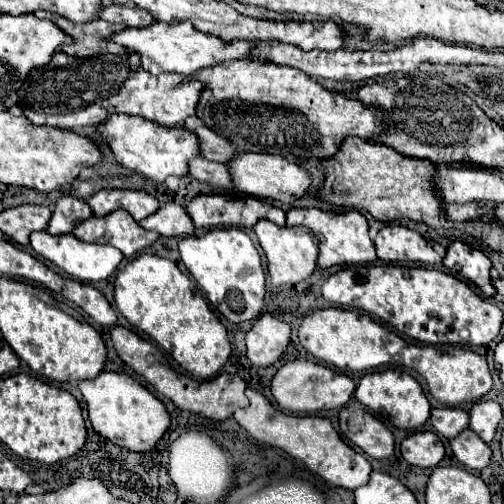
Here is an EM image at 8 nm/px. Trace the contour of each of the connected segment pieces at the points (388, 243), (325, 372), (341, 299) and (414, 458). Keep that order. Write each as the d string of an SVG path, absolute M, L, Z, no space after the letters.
M390 225L380 229L374 239L378 259L394 263L394 261L414 261L424 265L440 265L442 257L426 243L426 239L412 229Z
M292 361L278 369L278 373L272 379L272 395L278 401L278 405L292 413L316 413L316 411L328 411L328 409L342 409L354 395L356 383L330 367L312 363L312 361Z
M358 265L340 269L322 285L322 297L336 305L348 305L372 313L400 333L426 345L486 345L498 337L502 311L480 299L466 283L456 277L426 267L392 267L392 265Z
M412 433L402 441L402 457L416 467L436 467L444 457L444 445L436 433Z

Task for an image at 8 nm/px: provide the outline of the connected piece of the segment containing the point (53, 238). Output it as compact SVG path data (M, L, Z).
M38 231L30 235L30 247L44 259L52 261L56 267L60 267L68 277L82 281L82 283L94 283L108 279L120 265L122 253L116 247L110 245L94 245L94 243L84 243L76 239L76 235L50 235L48 231Z

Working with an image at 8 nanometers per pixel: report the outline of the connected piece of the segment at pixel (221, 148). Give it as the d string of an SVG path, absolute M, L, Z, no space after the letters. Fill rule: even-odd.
M198 127L194 129L196 135L200 137L200 149L202 155L210 161L216 163L228 163L228 159L232 159L232 155L238 155L240 149L232 147L232 143L228 139L224 139L222 135L216 135L214 131L210 131L208 127Z

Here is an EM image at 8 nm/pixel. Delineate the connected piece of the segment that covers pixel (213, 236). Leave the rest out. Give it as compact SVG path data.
M210 229L204 235L180 239L180 257L192 277L206 291L208 301L232 323L252 321L260 315L266 295L266 275L252 239L240 229Z

